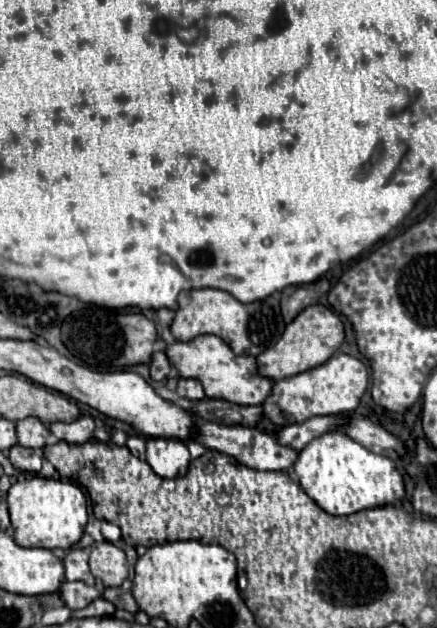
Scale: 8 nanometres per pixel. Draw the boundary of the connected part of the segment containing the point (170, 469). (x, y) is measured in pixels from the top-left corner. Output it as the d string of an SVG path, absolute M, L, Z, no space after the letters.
M149 439L147 441L147 463L151 469L165 479L187 473L189 467L187 445L179 439Z

